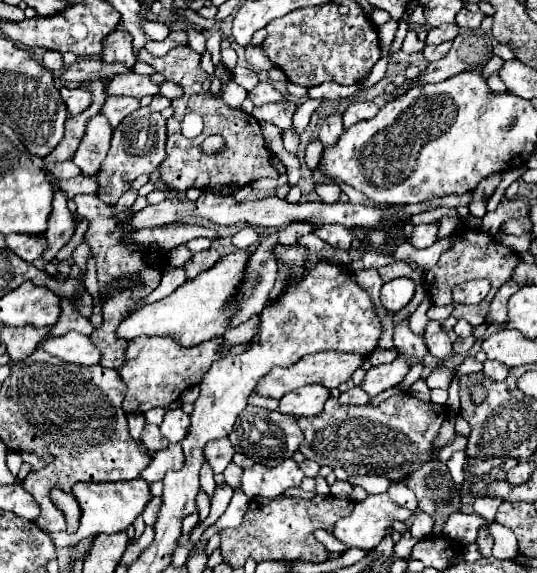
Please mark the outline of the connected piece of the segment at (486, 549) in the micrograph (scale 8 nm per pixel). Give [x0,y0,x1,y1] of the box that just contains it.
[476,525,494,557]

